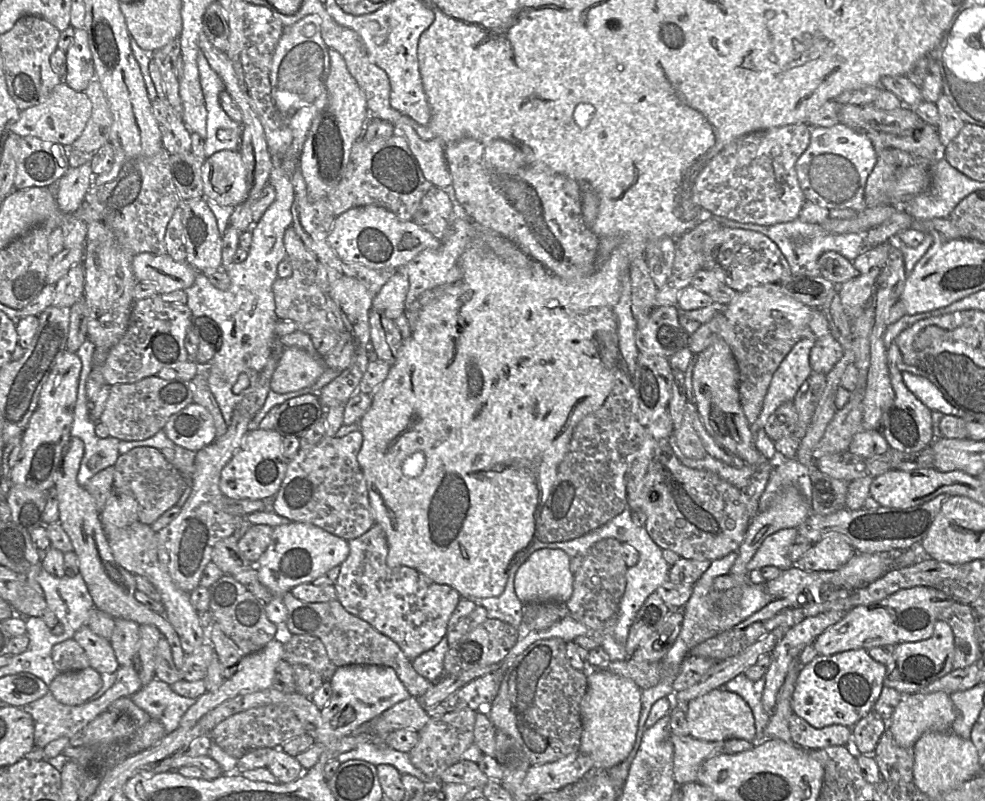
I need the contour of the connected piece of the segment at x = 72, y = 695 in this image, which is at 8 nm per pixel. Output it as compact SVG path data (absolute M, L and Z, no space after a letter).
M88 667L75 672L60 673L48 687L59 702L71 706L81 705L100 690L102 677L97 670Z

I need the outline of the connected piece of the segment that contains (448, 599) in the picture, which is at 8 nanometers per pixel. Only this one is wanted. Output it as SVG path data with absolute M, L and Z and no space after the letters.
M379 524L374 525L358 538L348 540L349 555L340 565L340 573L334 584L337 599L347 612L368 622L378 632L396 642L405 656L411 661L422 653L434 648L447 636L448 621L461 595L450 586L437 584L417 570L400 566L390 568L386 559L388 544L385 533Z

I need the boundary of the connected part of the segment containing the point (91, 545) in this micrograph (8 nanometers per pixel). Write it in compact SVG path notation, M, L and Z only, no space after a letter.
M71 437L64 450L54 482L54 493L59 509L58 521L69 536L73 551L78 557L79 574L82 575L87 585L94 607L106 612L114 619L122 618L134 621L139 625L155 626L167 639L171 647L173 661L176 667L181 670L186 654L181 647L177 632L164 614L151 611L135 599L136 576L120 566L114 559L95 501L77 482L83 454L83 441L77 437Z

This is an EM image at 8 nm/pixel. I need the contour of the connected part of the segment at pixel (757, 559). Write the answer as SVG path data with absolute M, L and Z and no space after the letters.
M797 528L781 529L768 536L751 561L748 562L747 571L767 566L775 566L782 571L793 567L795 564L790 560L788 551L797 536Z

